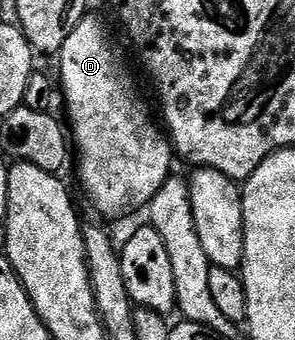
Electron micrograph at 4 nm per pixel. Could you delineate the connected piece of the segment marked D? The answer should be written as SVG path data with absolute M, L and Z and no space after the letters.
M86 16L76 25L74 32L70 32L70 36L66 40L66 44L62 44L58 55L60 61L60 78L58 74L58 82L62 87L62 106L68 109L67 125L70 127L70 138L74 143L74 154L80 157L80 186L84 189L84 194L88 197L88 202L101 214L104 218L120 218L123 214L132 214L135 210L140 210L149 205L153 196L158 192L158 188L162 188L162 184L173 173L172 158L174 159L174 151L172 143L165 131L158 125L157 119L148 115L148 110L142 103L136 99L136 86L132 83L132 78L128 75L126 67L120 63L120 58L116 55L116 50L112 47L112 42L108 39L108 34L104 31L104 26L98 19L93 16Z

